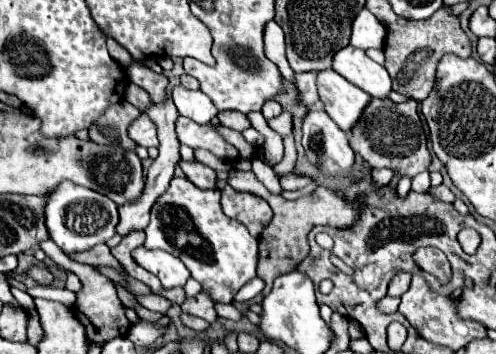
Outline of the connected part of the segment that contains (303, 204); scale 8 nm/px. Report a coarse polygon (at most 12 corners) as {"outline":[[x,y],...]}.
{"outline":[[250,171],[228,183],[274,211],[260,235],[258,277],[272,281],[308,257],[314,225],[352,229],[364,209],[332,189],[288,201]]}

